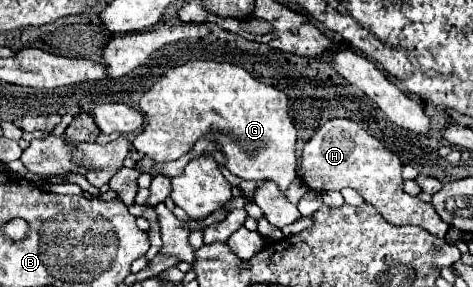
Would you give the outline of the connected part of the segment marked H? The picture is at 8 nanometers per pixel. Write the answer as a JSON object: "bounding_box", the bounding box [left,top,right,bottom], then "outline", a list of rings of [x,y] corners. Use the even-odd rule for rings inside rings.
{"bounding_box":[300,118,448,237],"outline":[[[334,118],[322,123],[314,137],[302,149],[300,179],[314,191],[340,191],[344,187],[356,189],[366,203],[374,205],[380,215],[392,225],[418,225],[436,237],[444,237],[448,225],[438,217],[432,203],[422,203],[402,189],[402,163],[376,137],[368,135],[358,123],[346,118]]]}

